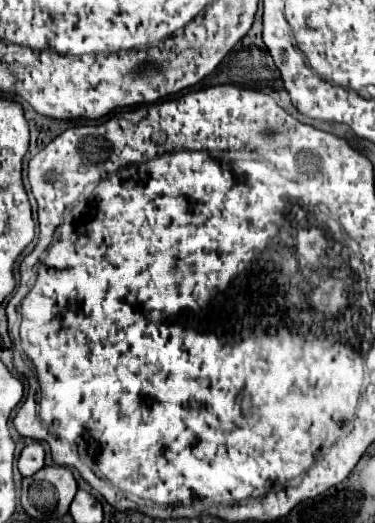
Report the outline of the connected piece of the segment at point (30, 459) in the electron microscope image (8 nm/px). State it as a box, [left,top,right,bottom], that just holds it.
[17,442,45,476]

